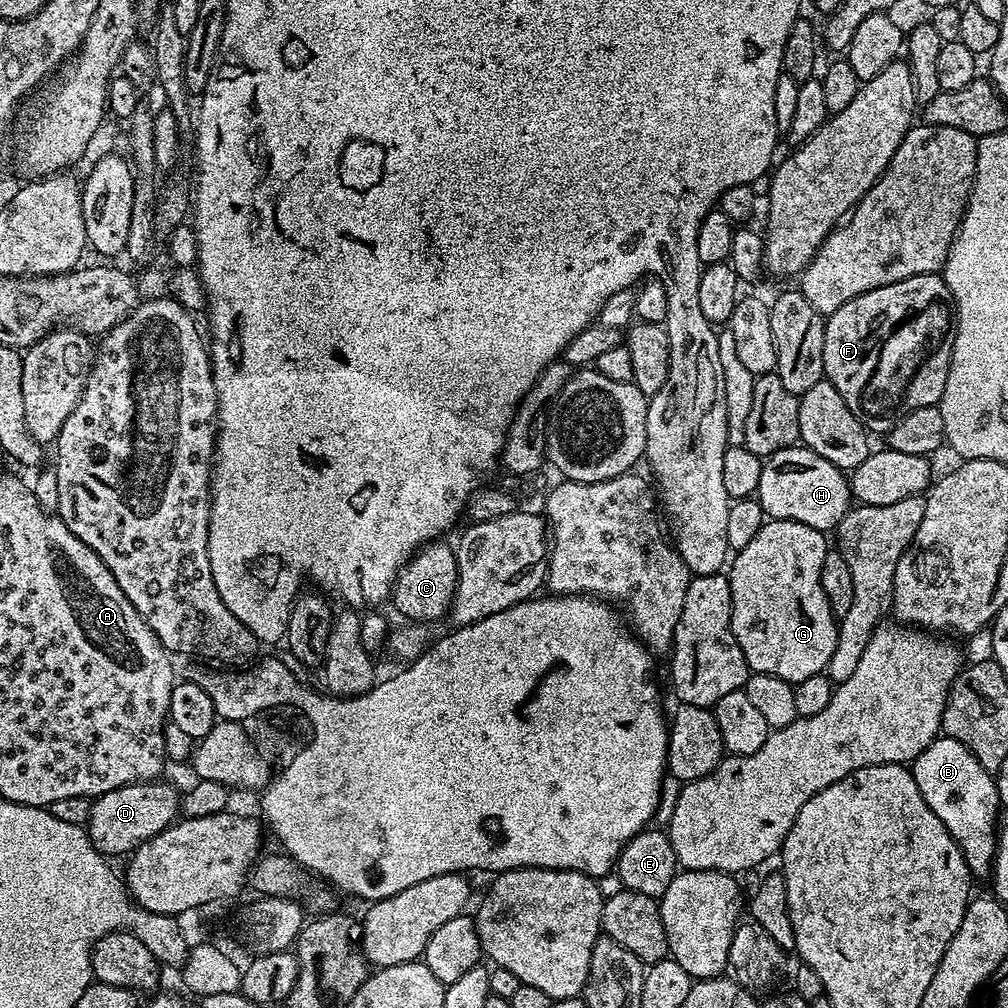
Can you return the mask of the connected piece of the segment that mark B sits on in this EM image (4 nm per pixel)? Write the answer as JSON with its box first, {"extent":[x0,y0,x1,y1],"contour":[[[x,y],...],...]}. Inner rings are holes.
{"extent":[910,734,1002,877],"contour":[[[943,734],[937,736],[934,742],[930,742],[930,746],[922,750],[922,754],[918,754],[918,758],[910,765],[910,771],[914,782],[918,782],[918,790],[922,790],[922,798],[926,798],[926,806],[930,806],[934,814],[938,814],[938,822],[946,826],[950,838],[954,838],[954,842],[962,850],[962,858],[966,862],[969,873],[973,877],[991,877],[992,866],[996,859],[998,817],[1002,812],[993,773],[986,771],[982,762],[978,762],[978,758],[974,758],[974,754],[970,754],[970,750],[962,746],[962,742]]]}

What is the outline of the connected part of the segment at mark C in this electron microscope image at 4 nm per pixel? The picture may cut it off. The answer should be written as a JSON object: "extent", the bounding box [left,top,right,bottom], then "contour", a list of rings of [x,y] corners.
{"extent":[390,542,458,626],"contour":[[[432,542],[420,549],[403,569],[396,576],[396,582],[392,586],[392,594],[390,604],[393,604],[402,615],[405,616],[405,621],[415,622],[421,626],[432,626],[435,620],[440,620],[449,615],[452,607],[452,599],[454,598],[454,590],[458,580],[458,572],[456,566],[456,550],[451,543]]]}

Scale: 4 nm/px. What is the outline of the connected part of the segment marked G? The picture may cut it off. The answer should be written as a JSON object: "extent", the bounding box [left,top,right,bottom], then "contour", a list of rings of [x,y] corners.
{"extent":[726,520,838,685],"contour":[[[768,520],[754,534],[754,539],[740,552],[731,557],[730,567],[726,575],[730,582],[730,594],[732,595],[732,629],[734,638],[738,638],[738,646],[742,646],[742,654],[748,663],[749,673],[757,672],[758,674],[774,674],[774,678],[782,678],[787,684],[795,685],[802,682],[802,678],[821,675],[827,669],[830,662],[830,654],[834,654],[836,645],[836,630],[838,627],[837,617],[833,616],[830,606],[826,602],[826,594],[822,594],[822,558],[830,550],[830,544],[827,544],[825,533],[814,530],[810,526],[802,526],[802,522],[790,522],[789,520]]]}

